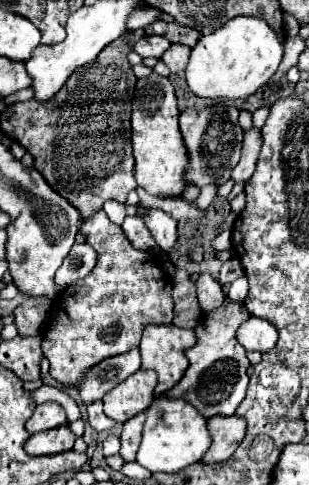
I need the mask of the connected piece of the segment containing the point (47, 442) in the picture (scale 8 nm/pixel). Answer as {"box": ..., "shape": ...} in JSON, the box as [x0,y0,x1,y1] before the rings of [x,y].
{"box":[25,426,75,456],"shape":[[[59,426],[53,430],[45,430],[45,432],[37,432],[33,434],[27,444],[25,450],[33,456],[39,454],[59,454],[59,452],[67,452],[73,448],[75,442],[75,434],[69,430],[69,426]]]}

